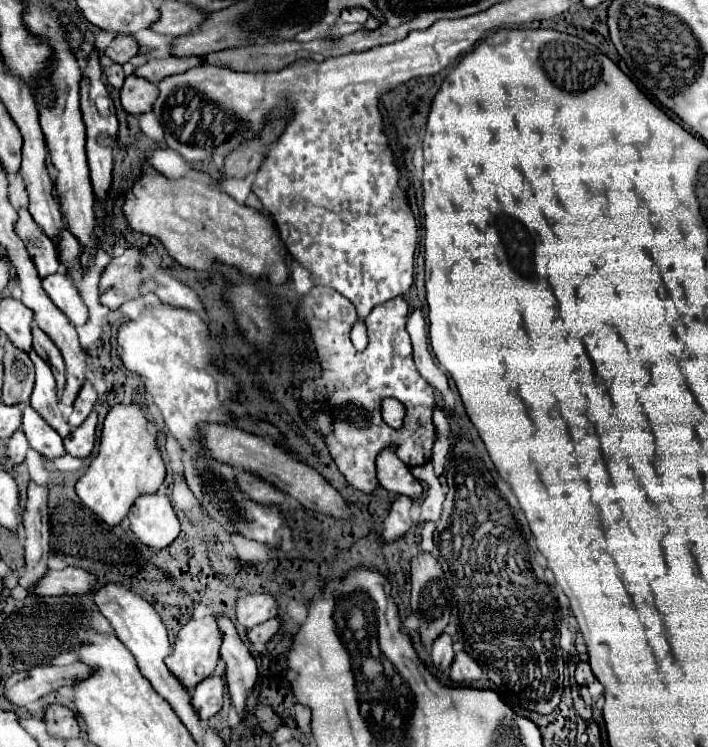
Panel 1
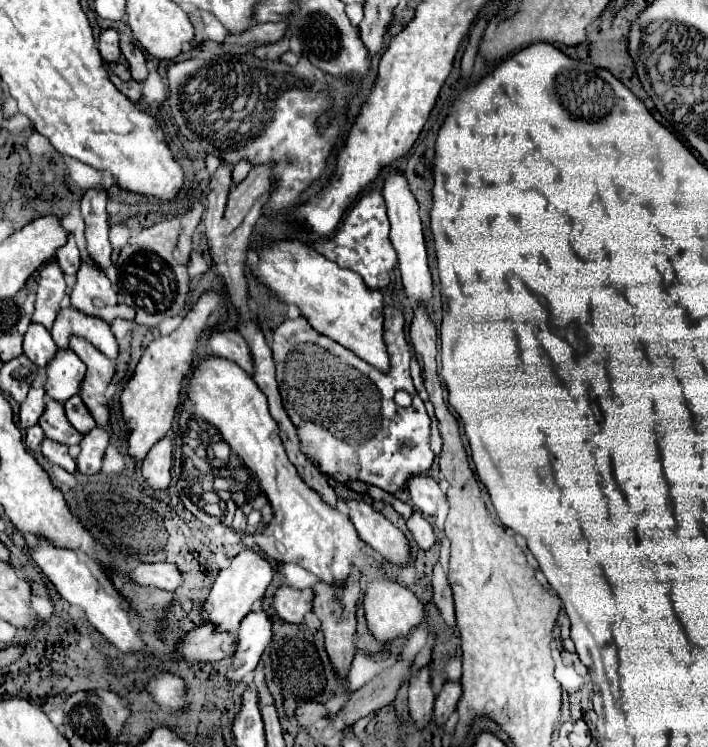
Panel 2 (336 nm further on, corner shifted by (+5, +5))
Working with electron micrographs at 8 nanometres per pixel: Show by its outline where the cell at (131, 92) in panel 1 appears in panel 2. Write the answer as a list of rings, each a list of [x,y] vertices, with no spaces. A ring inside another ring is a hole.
[[[129,42],[129,44],[121,44],[121,54],[127,58],[129,62],[129,70],[135,82],[143,82],[147,78],[147,66],[145,66],[145,56],[143,52],[137,48],[137,44]]]

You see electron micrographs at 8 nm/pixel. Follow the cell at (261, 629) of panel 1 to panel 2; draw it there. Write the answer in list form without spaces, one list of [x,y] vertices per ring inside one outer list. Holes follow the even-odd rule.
[[[415,510],[411,514],[411,518],[407,520],[407,528],[413,534],[413,538],[415,538],[415,542],[421,550],[429,550],[437,540],[435,532],[433,532],[433,526],[423,518],[423,514],[419,510]]]

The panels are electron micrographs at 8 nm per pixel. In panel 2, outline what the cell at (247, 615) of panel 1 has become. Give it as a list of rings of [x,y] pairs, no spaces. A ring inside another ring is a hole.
[[[281,586],[273,596],[273,608],[281,620],[299,624],[303,622],[303,616],[313,608],[313,590],[295,590]]]

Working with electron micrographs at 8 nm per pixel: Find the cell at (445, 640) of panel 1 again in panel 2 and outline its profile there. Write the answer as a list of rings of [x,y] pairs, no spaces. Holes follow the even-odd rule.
[[[429,666],[419,668],[409,680],[409,710],[417,728],[423,728],[433,716],[435,692],[431,686]]]

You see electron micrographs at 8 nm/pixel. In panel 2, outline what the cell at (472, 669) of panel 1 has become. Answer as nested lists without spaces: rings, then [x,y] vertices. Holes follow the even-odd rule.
[[[447,680],[435,700],[435,722],[437,724],[445,724],[447,718],[451,716],[451,712],[457,708],[457,702],[461,698],[463,690],[461,684],[457,680]]]

